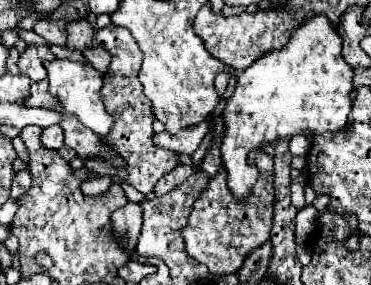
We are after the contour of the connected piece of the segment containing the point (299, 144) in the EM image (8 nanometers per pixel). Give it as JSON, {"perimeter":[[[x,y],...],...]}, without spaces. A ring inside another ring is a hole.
{"perimeter":[[[294,135],[292,137],[292,141],[290,141],[290,153],[292,155],[298,155],[298,157],[306,155],[308,149],[310,149],[310,143],[308,143],[308,139],[304,135]]]}

